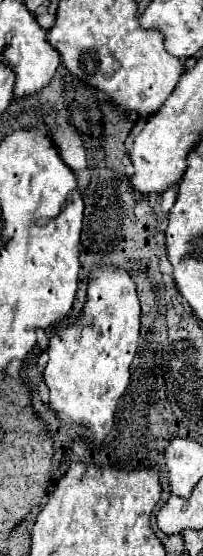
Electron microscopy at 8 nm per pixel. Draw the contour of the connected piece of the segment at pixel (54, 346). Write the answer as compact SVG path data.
M114 266L92 268L82 316L68 330L52 336L48 344L50 360L44 370L44 382L50 390L48 404L64 426L92 426L94 442L104 442L114 426L118 400L130 382L130 364L136 354L138 336L140 304L128 270Z

